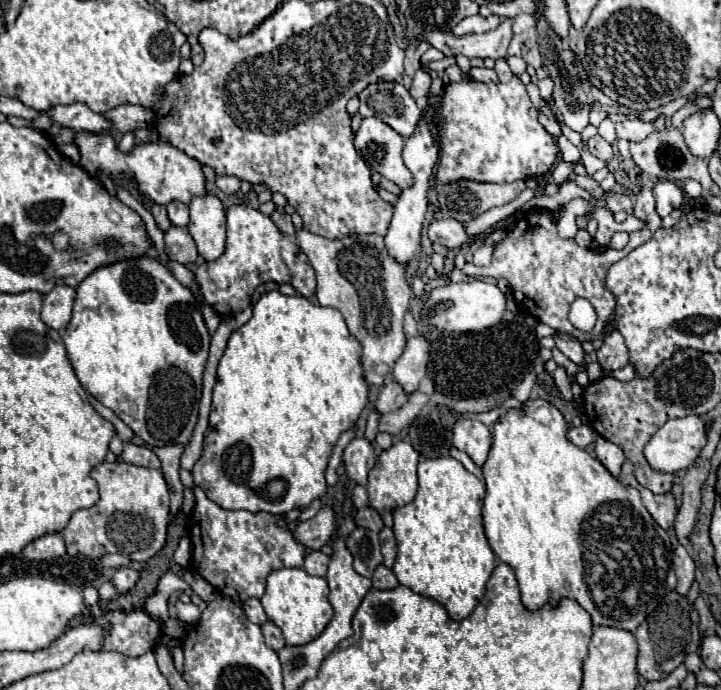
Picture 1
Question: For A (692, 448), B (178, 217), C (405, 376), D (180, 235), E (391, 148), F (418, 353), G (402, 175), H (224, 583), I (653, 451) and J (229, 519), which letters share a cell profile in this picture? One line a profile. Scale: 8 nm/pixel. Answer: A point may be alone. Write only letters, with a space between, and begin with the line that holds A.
A I
B
C F
D
E G
H J

